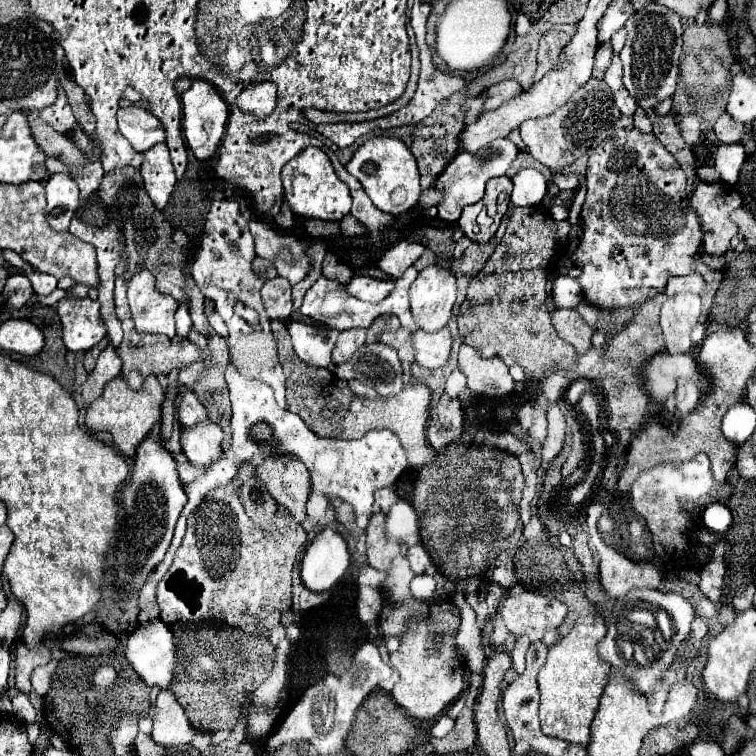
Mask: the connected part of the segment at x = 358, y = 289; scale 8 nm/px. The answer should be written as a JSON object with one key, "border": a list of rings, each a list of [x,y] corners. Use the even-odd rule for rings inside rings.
{"border":[[[354,276],[348,284],[346,290],[358,298],[358,300],[366,300],[366,302],[380,302],[384,296],[388,296],[388,292],[392,290],[392,282],[388,280],[374,280],[368,276]]]}

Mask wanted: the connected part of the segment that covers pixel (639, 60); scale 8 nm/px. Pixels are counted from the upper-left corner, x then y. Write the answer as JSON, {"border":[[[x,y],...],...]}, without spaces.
{"border":[[[650,2],[640,12],[630,16],[624,30],[626,30],[626,46],[620,52],[620,60],[624,64],[622,80],[630,96],[644,110],[650,110],[660,100],[672,96],[676,90],[678,64],[682,52],[682,22],[680,16],[670,8],[658,2]]]}

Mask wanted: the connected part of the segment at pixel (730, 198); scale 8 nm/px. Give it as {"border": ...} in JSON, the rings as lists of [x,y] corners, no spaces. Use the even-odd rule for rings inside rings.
{"border":[[[700,182],[690,204],[702,224],[704,250],[708,254],[724,254],[730,248],[732,236],[738,232],[738,226],[730,220],[730,212],[742,204],[740,194],[724,182]]]}

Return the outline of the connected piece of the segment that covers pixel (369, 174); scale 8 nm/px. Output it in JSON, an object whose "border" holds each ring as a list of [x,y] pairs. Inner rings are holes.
{"border":[[[376,136],[366,140],[352,156],[352,160],[346,164],[346,170],[358,178],[358,182],[364,186],[366,194],[374,202],[376,208],[382,212],[388,212],[392,216],[398,216],[406,210],[410,210],[420,196],[420,182],[418,182],[418,168],[412,152],[396,138],[388,136]]]}

